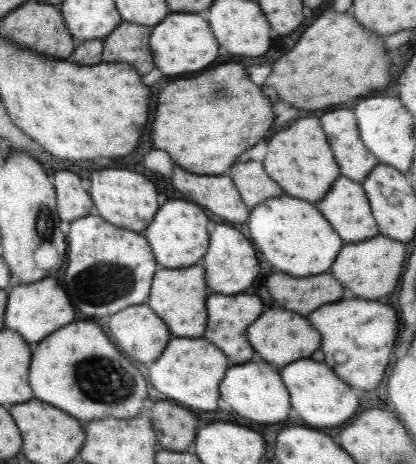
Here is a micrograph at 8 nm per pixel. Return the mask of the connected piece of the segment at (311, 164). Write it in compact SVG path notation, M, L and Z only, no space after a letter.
M316 117L298 119L288 129L276 133L268 141L268 153L262 163L266 175L270 175L270 179L276 181L286 195L304 199L308 203L320 201L328 193L328 187L334 183L334 179L340 175L326 135L320 129Z

